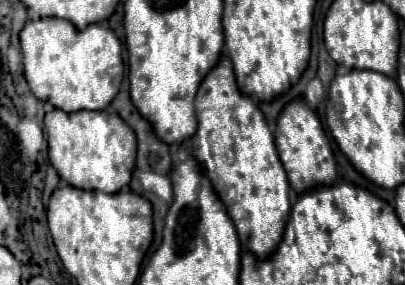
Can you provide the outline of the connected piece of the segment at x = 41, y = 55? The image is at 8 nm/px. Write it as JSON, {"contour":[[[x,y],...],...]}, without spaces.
{"contour":[[[58,17],[28,21],[20,33],[20,45],[24,53],[24,75],[32,93],[56,109],[66,113],[106,109],[120,89],[124,75],[122,47],[114,31],[102,23],[78,31],[70,21]]]}

